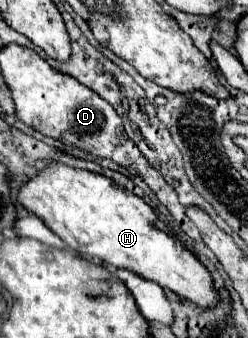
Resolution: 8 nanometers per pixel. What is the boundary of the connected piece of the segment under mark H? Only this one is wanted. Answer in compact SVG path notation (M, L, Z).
M48 160L44 168L38 168L32 176L28 176L16 198L80 256L94 256L110 266L132 270L194 302L196 306L216 302L212 278L196 256L190 254L180 240L168 234L166 224L142 198L112 182L104 174Z

